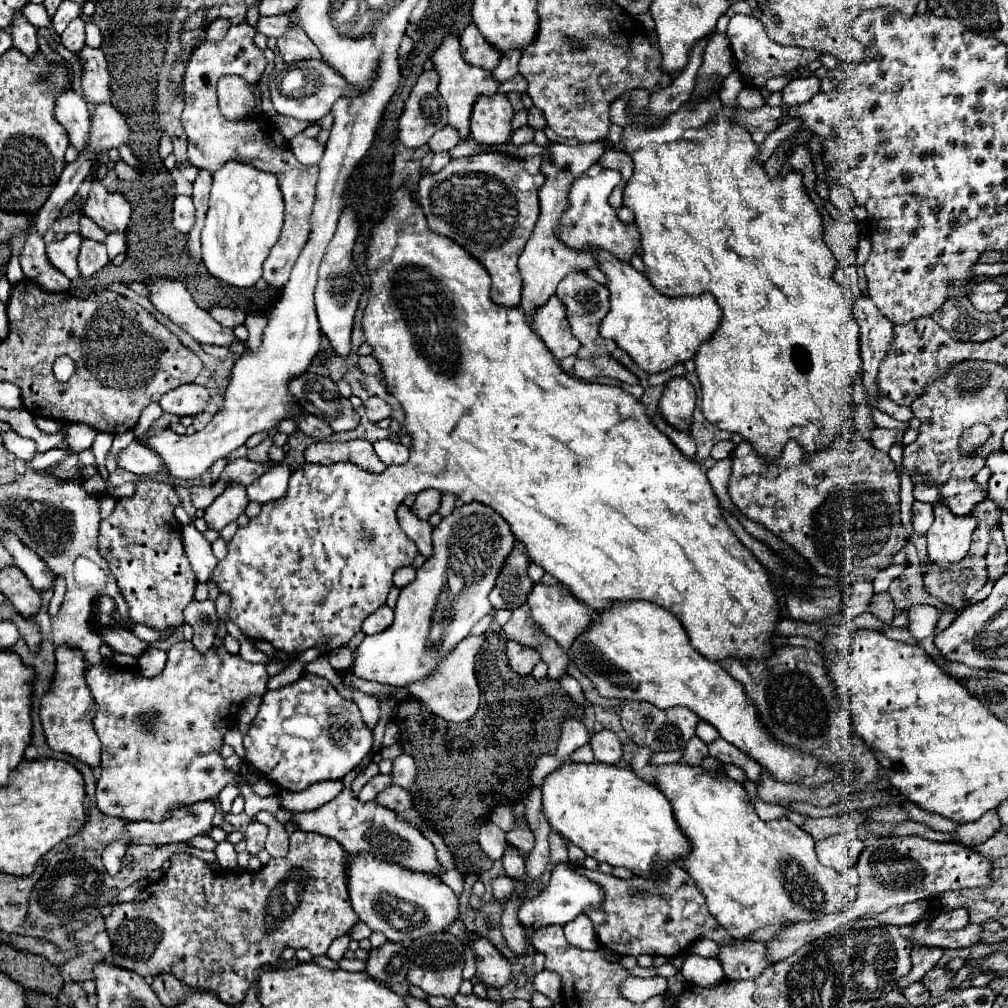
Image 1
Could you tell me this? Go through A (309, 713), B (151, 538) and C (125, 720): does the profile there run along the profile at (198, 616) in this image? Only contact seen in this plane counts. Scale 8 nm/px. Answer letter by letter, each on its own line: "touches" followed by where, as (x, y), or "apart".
A: apart
B: touches (183, 610)
C: touches (198, 649)

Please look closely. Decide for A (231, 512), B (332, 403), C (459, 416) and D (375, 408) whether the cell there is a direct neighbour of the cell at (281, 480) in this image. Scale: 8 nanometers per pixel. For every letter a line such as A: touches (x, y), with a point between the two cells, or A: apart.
A: touches (247, 494)
B: apart
C: touches (282, 495)
D: apart

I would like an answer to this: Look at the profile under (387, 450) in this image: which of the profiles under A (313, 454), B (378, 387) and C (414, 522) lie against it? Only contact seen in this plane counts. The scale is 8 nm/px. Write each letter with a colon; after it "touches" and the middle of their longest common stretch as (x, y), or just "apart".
A: touches (378, 455)
B: apart
C: apart

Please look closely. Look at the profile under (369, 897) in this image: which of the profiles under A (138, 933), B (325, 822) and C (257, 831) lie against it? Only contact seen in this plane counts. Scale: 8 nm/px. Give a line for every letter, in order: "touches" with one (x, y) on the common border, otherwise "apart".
A: touches (349, 892)
B: touches (394, 864)
C: apart

